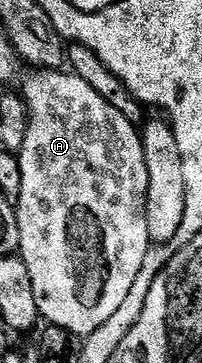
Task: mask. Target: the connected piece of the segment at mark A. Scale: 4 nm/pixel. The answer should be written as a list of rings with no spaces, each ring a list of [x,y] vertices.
[[[32,69],[24,79],[22,98],[28,106],[28,128],[26,141],[18,153],[22,173],[21,197],[16,204],[16,220],[20,234],[20,250],[18,252],[24,260],[26,269],[30,273],[30,285],[34,285],[34,301],[40,310],[40,318],[45,324],[61,327],[71,334],[87,337],[94,333],[114,312],[126,301],[131,287],[134,286],[134,277],[138,277],[138,269],[142,269],[142,260],[146,257],[150,246],[148,226],[146,225],[146,201],[148,200],[149,173],[142,153],[142,141],[137,124],[131,123],[121,111],[114,109],[106,97],[98,97],[82,77],[69,73],[64,69]]]

